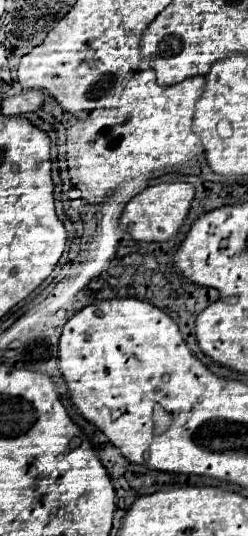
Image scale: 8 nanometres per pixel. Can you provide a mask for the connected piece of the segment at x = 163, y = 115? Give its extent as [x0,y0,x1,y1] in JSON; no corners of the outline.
[67,70,205,192]

